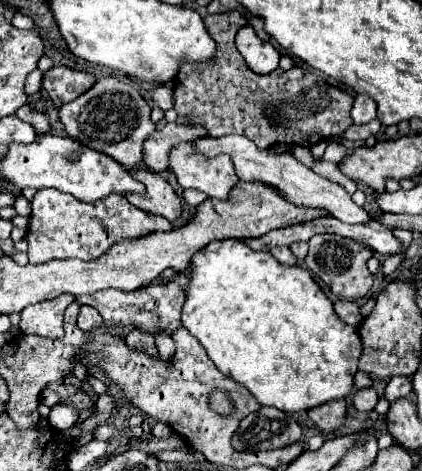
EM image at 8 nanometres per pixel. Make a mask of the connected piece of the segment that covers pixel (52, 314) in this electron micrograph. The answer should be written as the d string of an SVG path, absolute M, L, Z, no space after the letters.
M57 296L49 302L39 302L23 308L19 330L23 334L35 334L45 338L63 336L63 312L73 302L73 296Z

